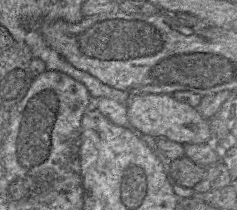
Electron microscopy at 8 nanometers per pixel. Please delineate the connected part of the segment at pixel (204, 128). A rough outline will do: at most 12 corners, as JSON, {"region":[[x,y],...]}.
{"region":[[170,94],[132,96],[134,128],[183,145],[213,142],[209,120]]}

